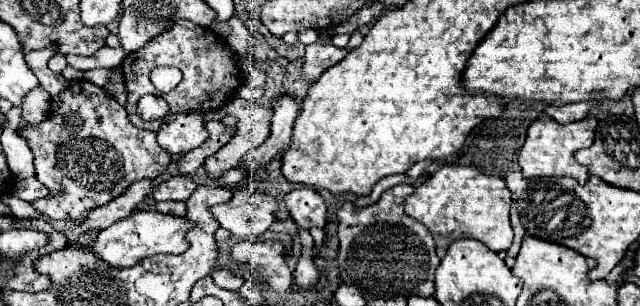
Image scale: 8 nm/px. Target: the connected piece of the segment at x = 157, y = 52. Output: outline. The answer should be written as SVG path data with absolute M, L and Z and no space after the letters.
M178 20L172 24L172 28L164 30L156 38L152 38L152 42L148 42L140 50L128 54L120 68L122 68L124 84L126 84L126 92L128 92L128 108L126 110L128 110L128 118L134 122L134 126L158 132L158 128L160 128L158 124L162 124L162 122L144 122L136 114L138 98L142 98L144 94L160 94L150 82L150 72L156 66L176 66L178 70L182 70L182 76L184 76L182 82L172 92L162 94L162 98L168 102L172 114L212 112L212 110L222 108L228 100L232 100L238 94L240 86L244 84L244 74L238 66L236 54L222 40L224 38L214 34L210 28L196 26L188 20Z

